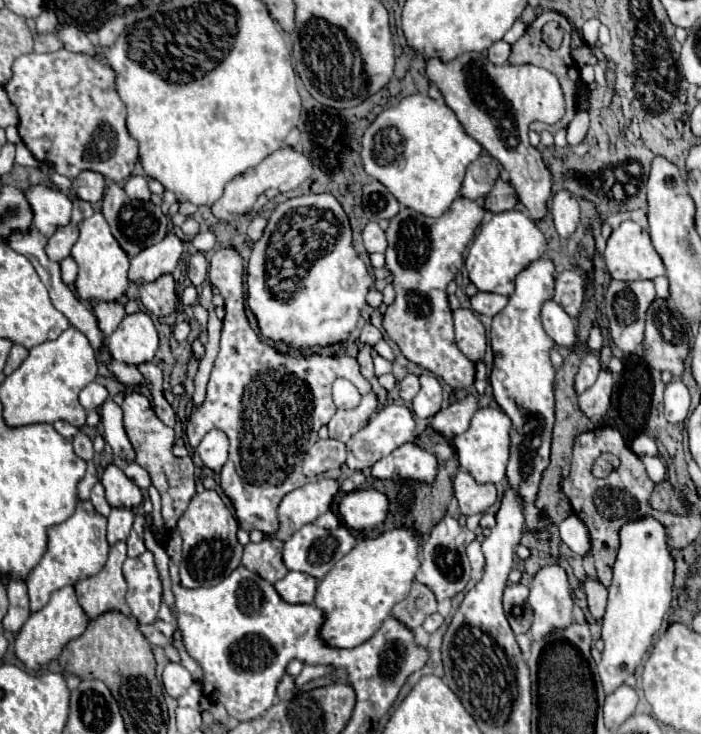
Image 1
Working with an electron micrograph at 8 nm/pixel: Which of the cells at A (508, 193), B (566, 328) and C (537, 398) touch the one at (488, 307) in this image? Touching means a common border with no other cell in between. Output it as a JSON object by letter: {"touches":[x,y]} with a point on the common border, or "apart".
{"A":"apart","B":"apart","C":{"touches":[501,310]}}

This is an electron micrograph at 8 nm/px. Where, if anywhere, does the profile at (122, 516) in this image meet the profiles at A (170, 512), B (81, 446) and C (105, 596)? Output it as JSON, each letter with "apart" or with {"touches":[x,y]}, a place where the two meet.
{"A":"apart","B":"apart","C":{"touches":[118,541]}}

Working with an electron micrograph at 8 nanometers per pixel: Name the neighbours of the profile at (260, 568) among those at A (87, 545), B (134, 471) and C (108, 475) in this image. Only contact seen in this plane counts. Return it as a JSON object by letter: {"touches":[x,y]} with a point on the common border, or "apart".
{"A":"apart","B":"apart","C":"apart"}

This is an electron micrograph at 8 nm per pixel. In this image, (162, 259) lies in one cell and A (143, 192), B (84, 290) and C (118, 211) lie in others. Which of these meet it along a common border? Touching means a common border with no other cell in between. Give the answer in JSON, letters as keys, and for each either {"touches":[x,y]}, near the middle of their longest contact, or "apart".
{"A":"apart","B":{"touches":[128,270]},"C":{"touches":[150,245]}}

